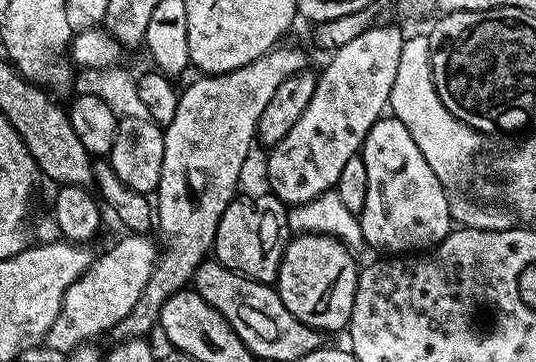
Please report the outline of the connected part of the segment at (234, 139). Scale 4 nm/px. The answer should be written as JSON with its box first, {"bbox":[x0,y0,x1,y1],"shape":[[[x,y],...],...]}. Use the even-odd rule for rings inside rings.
{"bbox":[110,45,306,342],"shape":[[[280,45],[266,55],[260,56],[254,63],[248,63],[245,67],[236,68],[232,72],[199,76],[198,80],[192,82],[185,90],[181,90],[178,111],[174,111],[174,119],[170,119],[170,123],[163,126],[162,175],[154,194],[154,217],[158,222],[158,229],[160,225],[161,231],[164,232],[164,247],[162,243],[159,260],[138,303],[135,303],[130,313],[110,330],[113,342],[147,338],[150,334],[148,332],[157,328],[162,303],[166,303],[170,295],[179,293],[195,278],[196,268],[213,252],[218,223],[226,207],[237,196],[236,184],[239,183],[240,172],[248,161],[252,141],[254,145],[257,140],[258,119],[262,119],[266,103],[270,103],[271,96],[286,79],[303,72],[306,68],[306,55],[302,50]]]}

